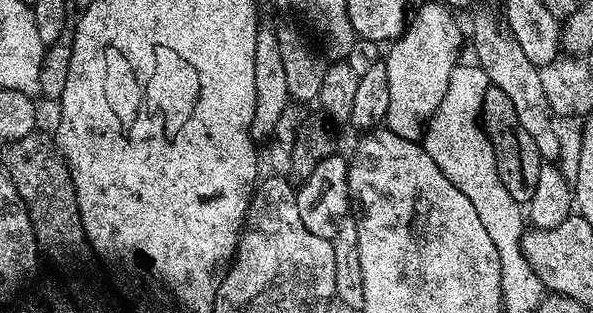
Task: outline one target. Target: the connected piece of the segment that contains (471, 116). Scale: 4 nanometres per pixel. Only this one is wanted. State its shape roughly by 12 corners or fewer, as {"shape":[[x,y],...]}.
{"shape":[[459,62],[420,143],[472,202],[496,250],[522,250],[480,123],[488,74]]}

